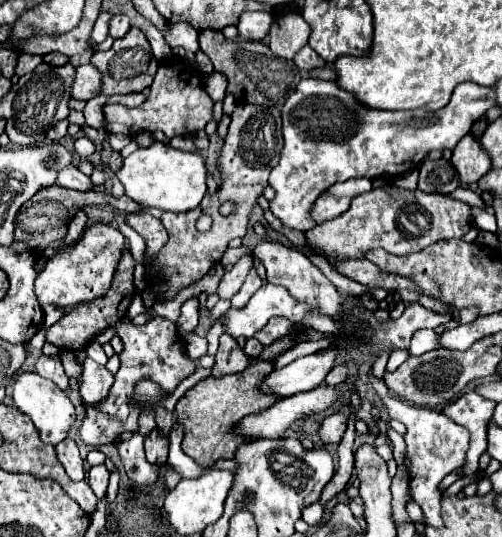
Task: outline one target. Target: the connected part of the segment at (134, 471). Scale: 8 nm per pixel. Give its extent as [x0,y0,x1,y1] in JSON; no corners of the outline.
[118,433,160,485]

